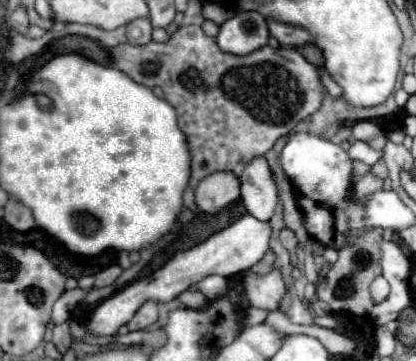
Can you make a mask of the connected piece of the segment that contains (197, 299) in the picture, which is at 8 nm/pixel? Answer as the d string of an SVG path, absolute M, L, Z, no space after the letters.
M189 290L181 292L179 300L181 300L181 304L185 308L193 308L193 310L203 310L207 306L207 302L209 302L201 292L189 292Z

